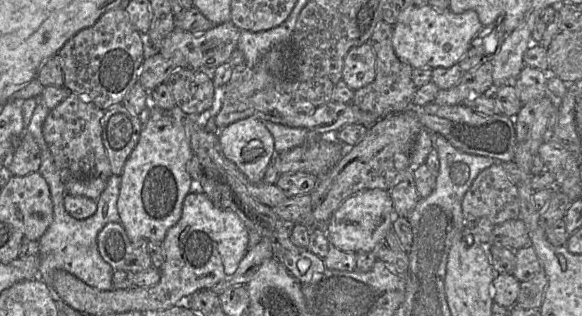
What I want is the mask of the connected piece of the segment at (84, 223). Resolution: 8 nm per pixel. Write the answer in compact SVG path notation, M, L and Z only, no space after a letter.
M38 100L29 125L26 127L41 152L41 165L38 172L43 176L48 184L50 196L53 204L53 221L46 232L39 239L40 244L40 268L38 278L45 282L48 287L52 287L53 274L56 270L64 270L75 277L79 278L85 284L94 287L100 291L113 290L114 270L100 255L97 245L97 235L99 231L110 222L121 222L117 201L120 193L121 176L111 175L107 180L105 190L102 192L97 201L97 210L94 215L85 220L77 220L70 216L64 206L64 181L58 168L55 165L53 156L46 144L43 135L43 123L49 109Z

